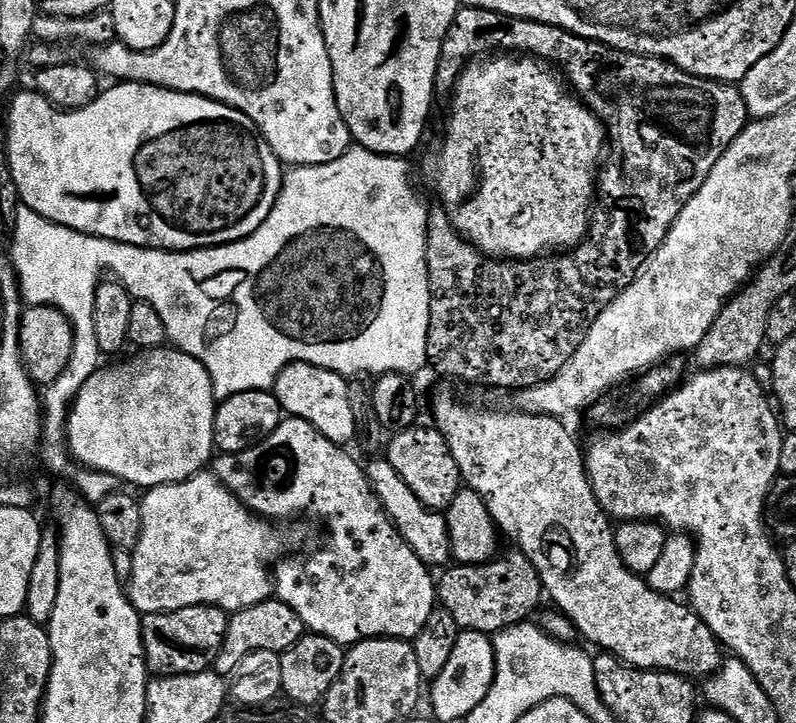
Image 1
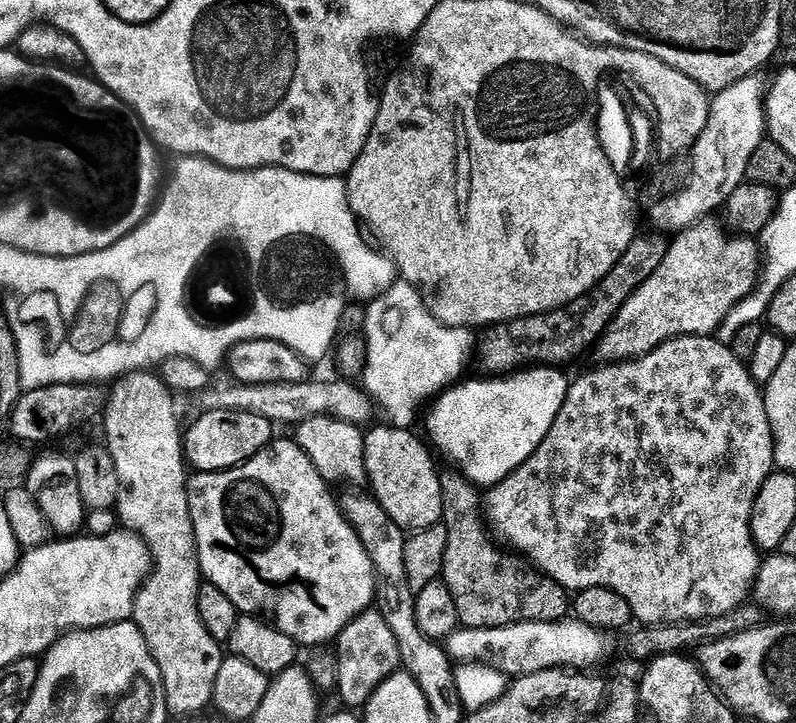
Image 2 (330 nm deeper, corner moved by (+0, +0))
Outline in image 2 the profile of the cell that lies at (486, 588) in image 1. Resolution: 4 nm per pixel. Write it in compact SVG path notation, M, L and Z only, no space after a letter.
M459 474L451 475L443 477L443 523L448 529L448 550L442 580L458 602L461 625L465 628L501 628L531 620L554 624L565 619L570 612L568 589L544 575L527 559L501 547L486 523L481 489Z

